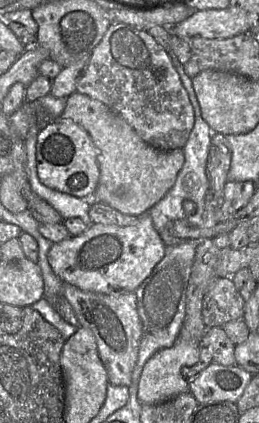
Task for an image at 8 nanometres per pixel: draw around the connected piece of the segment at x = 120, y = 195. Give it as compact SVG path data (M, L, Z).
M75 91L67 97L64 111L60 118L70 119L84 128L90 135L96 150L100 177L95 192L88 197L89 204L104 203L127 215L140 216L158 203L174 185L176 177L184 164L183 148L169 151L158 150L136 133L136 131L118 114L104 103Z

